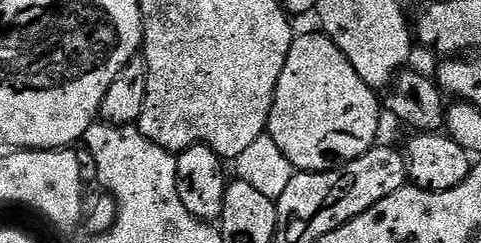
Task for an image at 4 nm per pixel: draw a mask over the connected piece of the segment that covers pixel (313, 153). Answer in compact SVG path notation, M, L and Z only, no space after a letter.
M315 30L307 36L295 35L288 50L288 62L280 74L274 101L270 107L268 134L284 150L284 154L294 163L295 169L303 172L326 172L363 156L379 143L378 123L383 113L380 111L380 96L368 87L364 78L352 70L352 62L321 31Z

